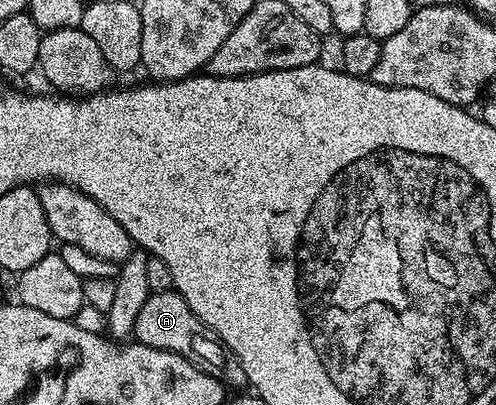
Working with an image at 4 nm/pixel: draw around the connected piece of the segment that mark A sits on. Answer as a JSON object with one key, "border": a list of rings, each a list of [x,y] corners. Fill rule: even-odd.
{"border":[[[175,290],[149,293],[147,302],[143,302],[143,310],[139,310],[139,318],[135,318],[132,339],[143,346],[169,350],[187,358],[192,364],[197,364],[199,370],[211,374],[211,378],[230,389],[244,389],[248,385],[249,379],[239,358],[235,358],[235,354],[193,313],[191,306],[187,306],[185,299]]]}

